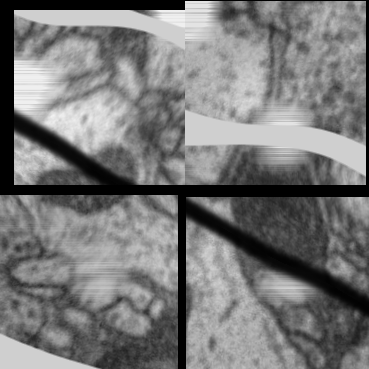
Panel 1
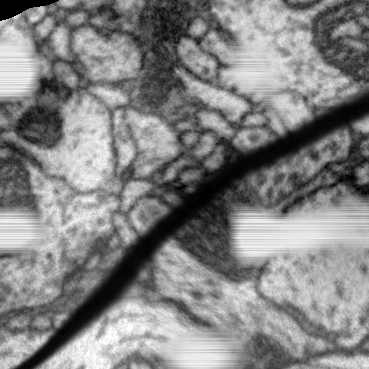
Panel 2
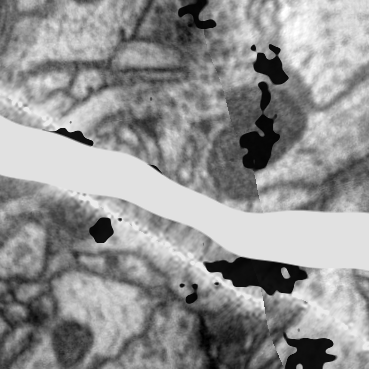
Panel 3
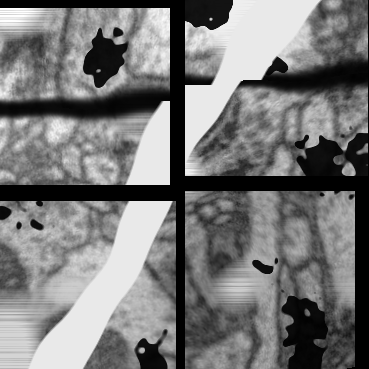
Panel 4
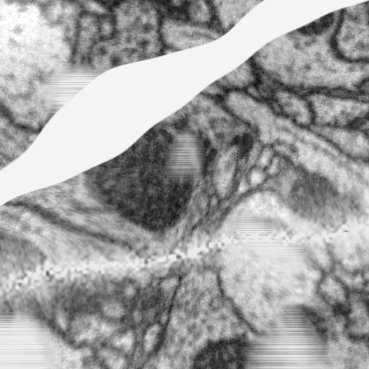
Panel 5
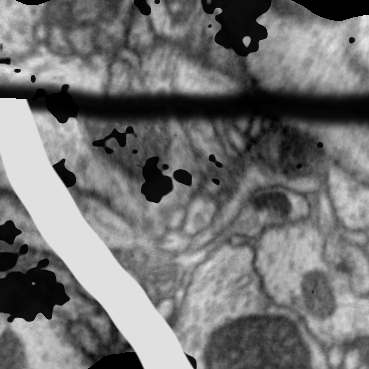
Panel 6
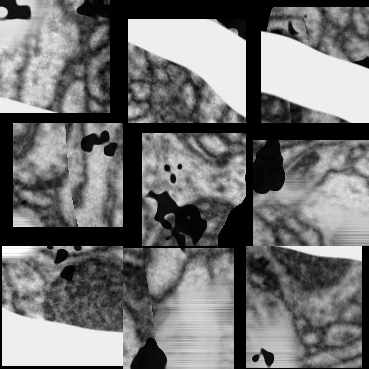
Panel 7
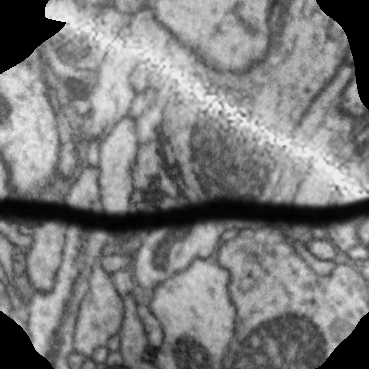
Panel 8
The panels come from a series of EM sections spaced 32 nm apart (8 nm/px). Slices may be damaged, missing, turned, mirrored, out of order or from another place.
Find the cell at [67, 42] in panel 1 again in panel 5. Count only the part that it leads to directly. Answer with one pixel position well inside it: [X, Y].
[262, 204]

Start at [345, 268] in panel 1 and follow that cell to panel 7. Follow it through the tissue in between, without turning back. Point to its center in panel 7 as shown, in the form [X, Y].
[338, 334]

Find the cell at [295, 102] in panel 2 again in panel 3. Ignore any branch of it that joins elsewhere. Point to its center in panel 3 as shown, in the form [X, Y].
[143, 55]

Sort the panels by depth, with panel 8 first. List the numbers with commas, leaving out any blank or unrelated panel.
8, 7, 6, 5, 4, 3, 2, 1

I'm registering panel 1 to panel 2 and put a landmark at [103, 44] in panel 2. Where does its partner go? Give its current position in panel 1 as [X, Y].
[183, 62]

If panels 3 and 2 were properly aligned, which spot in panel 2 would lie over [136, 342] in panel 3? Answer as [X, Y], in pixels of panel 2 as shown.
[65, 188]

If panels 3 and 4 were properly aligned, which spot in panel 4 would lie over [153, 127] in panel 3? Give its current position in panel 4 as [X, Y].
[235, 170]

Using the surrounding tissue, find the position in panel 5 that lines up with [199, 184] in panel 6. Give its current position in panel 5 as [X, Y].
[200, 220]

